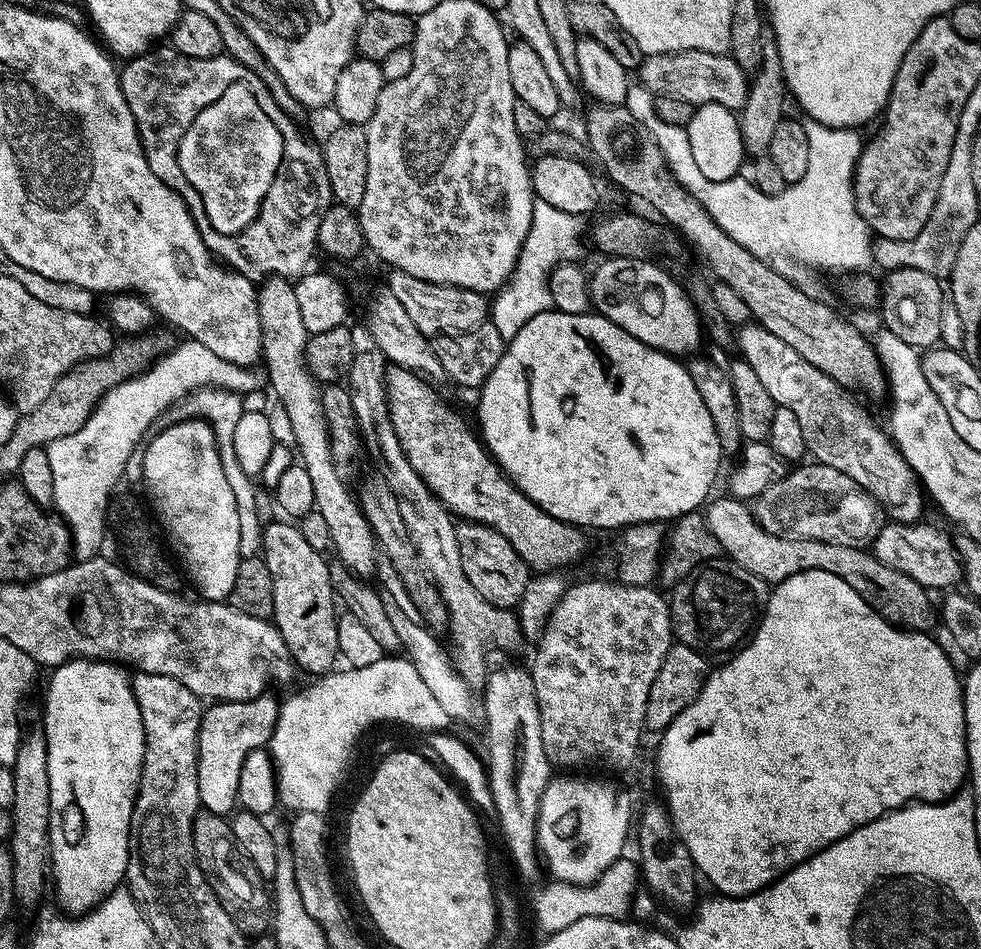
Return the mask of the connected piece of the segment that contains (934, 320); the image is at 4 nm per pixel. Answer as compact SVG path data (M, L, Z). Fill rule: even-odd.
M904 267L904 268L895 268L891 269L890 271L887 271L885 273L886 278L883 277L883 280L881 281L881 292L880 292L880 302L879 302L879 309L882 310L882 318L885 322L883 324L885 326L885 329L889 332L892 332L895 334L896 337L900 338L902 342L906 342L907 345L912 346L913 348L917 350L928 350L932 347L935 347L936 345L939 345L941 343L941 318L942 318L942 310L943 306L946 303L946 290L944 287L944 290L941 286L943 284L941 282L941 279L939 277L936 277L934 275L928 275L925 271L922 270L914 270L912 267Z

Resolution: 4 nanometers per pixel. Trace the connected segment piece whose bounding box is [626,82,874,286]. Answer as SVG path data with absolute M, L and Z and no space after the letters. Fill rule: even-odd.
M636 82L629 87L626 107L630 110L630 114L634 114L634 118L638 118L638 122L642 122L642 126L646 126L646 130L652 132L652 137L658 142L664 155L665 165L672 169L672 176L702 204L710 214L710 218L714 218L714 222L718 222L718 226L722 226L722 230L726 230L726 234L730 234L730 238L734 238L734 242L738 242L743 248L750 250L750 254L754 254L754 258L758 258L774 270L778 270L778 274L786 277L791 284L807 285L807 280L812 276L812 268L817 268L820 272L855 274L863 273L868 268L867 264L873 263L874 233L862 218L862 214L858 214L854 186L852 185L857 158L860 157L864 145L859 131L821 127L819 129L820 136L816 136L816 134L812 134L818 128L816 121L805 119L803 121L804 128L810 133L807 138L810 149L810 166L806 166L806 174L798 183L785 186L777 196L757 198L760 196L758 186L749 184L743 178L710 182L710 178L706 178L706 174L702 174L702 170L698 170L698 165L694 163L694 154L690 154L688 129L670 126L670 122L662 122L662 118L658 118L656 113L656 101L643 84Z

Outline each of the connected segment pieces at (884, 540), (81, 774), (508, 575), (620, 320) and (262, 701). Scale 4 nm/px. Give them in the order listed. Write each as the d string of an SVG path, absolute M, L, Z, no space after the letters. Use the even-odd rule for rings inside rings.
M885 523L884 529L871 541L870 551L886 566L914 578L914 582L918 582L926 589L955 589L962 580L962 557L957 545L942 529L931 528L924 523Z
M68 660L51 669L48 689L44 692L44 725L42 731L46 738L46 770L50 770L50 830L48 831L48 850L50 853L50 880L56 884L59 907L68 914L83 914L92 911L102 903L111 892L117 891L125 883L128 874L128 839L132 825L132 811L136 805L136 795L140 789L142 766L146 754L146 734L140 723L142 714L138 702L134 700L134 690L127 667L110 660Z
M466 520L456 525L458 538L458 554L462 554L462 570L466 570L466 578L470 578L474 590L486 598L496 608L515 609L526 591L530 579L530 569L527 562L494 530L485 524L475 524Z
M613 256L603 262L605 264L597 266L596 273L591 273L588 286L592 308L599 315L626 330L626 334L638 338L638 342L670 356L684 358L699 349L696 347L702 339L700 316L680 280L676 281L651 259L631 260Z
M268 692L258 699L241 702L217 701L201 713L196 773L200 803L205 811L224 816L237 807L242 764L250 752L263 749L271 743L279 713L279 699L276 700Z

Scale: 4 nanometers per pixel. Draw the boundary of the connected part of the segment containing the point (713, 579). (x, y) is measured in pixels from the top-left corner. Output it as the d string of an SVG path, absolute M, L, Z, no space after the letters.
M717 558L693 569L675 585L674 591L676 593L670 596L670 607L675 639L690 646L690 650L698 650L705 658L728 658L748 643L764 617L770 584L727 558Z

